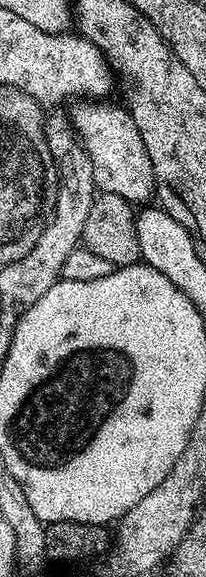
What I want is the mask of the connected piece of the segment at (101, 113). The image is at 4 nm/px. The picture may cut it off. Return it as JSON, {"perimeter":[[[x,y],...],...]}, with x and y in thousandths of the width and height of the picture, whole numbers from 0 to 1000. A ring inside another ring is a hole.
{"perimeter":[[[408,172],[340,189],[345,217],[447,284],[451,317],[495,334],[592,338],[592,345],[646,352],[733,350],[718,347],[743,347],[757,305],[728,269],[709,269],[709,248],[689,248],[689,234],[670,234],[670,220],[650,220],[650,206],[617,187],[495,180],[515,179]]]}

